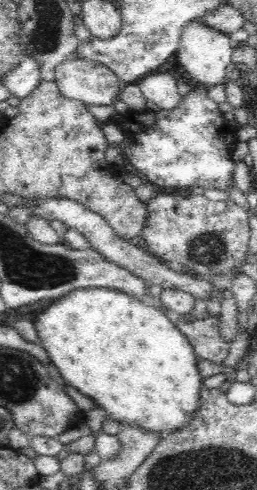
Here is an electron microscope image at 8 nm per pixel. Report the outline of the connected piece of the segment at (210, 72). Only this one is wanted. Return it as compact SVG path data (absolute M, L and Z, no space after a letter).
M194 21L182 32L180 43L177 47L178 63L188 71L188 77L196 81L202 87L214 87L223 83L226 78L226 69L230 62L234 48L230 45L230 36L225 33L215 32L202 24L202 21Z

